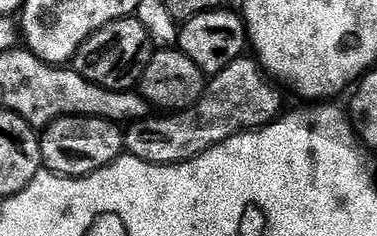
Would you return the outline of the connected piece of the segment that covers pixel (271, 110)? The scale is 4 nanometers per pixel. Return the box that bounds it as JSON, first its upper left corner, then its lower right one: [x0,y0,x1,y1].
[124,59,283,164]

